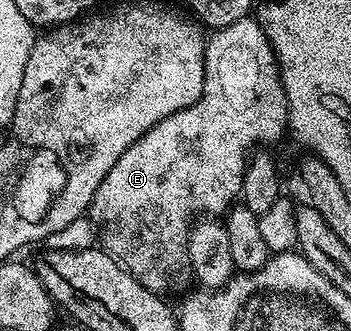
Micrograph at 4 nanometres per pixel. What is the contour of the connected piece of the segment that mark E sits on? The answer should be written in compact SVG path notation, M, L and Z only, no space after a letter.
M258 19L238 20L224 28L214 29L206 37L206 47L203 49L203 69L205 70L205 82L203 83L203 93L199 101L177 114L169 114L160 124L150 128L141 138L137 138L137 142L133 142L133 146L129 146L129 150L125 150L125 154L121 154L121 158L117 158L113 170L109 170L109 174L105 174L101 186L97 186L97 194L93 194L93 202L89 209L89 219L97 229L97 236L102 247L110 252L127 271L133 274L133 278L137 278L137 282L141 282L141 286L145 286L150 292L160 294L179 292L186 286L187 280L189 284L191 263L187 257L187 236L191 233L193 221L200 214L206 214L211 218L222 217L228 207L234 205L240 199L243 191L243 171L252 149L256 145L271 146L267 144L277 143L282 138L283 132L285 136L289 128L287 122L287 95L279 77L279 63L275 61L275 52L271 48L269 38L261 30Z

